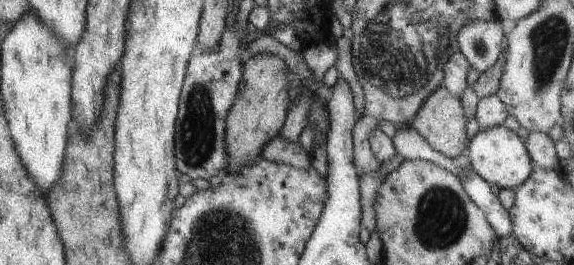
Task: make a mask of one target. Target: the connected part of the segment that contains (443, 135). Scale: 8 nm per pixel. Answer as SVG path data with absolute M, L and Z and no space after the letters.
M439 85L421 102L409 124L429 147L448 158L455 158L461 154L465 145L465 121L459 96L449 93L445 86Z

